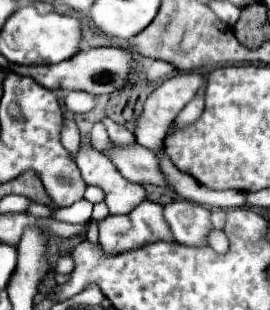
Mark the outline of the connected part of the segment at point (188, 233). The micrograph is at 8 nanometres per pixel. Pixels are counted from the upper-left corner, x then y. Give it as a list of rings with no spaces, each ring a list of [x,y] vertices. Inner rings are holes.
[[[188,200],[170,202],[164,206],[164,218],[176,238],[184,246],[208,246],[208,236],[214,230],[210,210]]]

